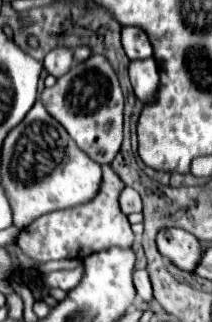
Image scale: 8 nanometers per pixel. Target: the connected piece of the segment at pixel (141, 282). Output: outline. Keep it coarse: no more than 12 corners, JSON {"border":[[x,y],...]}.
{"border":[[135,271],[137,295],[143,301],[153,299],[147,271]]}

